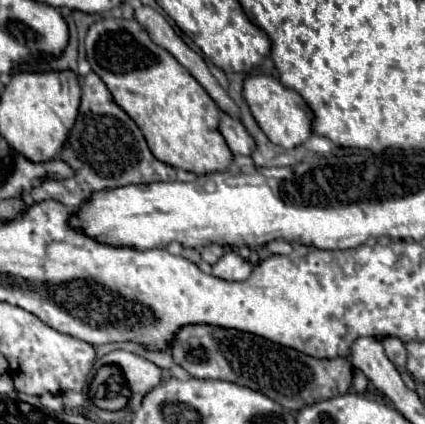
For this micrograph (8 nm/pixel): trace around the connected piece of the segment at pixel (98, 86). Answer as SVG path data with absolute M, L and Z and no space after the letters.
M88 73L82 79L82 103L78 117L64 149L58 153L58 159L68 163L74 169L74 175L62 181L48 179L40 187L34 187L34 191L30 191L30 199L34 203L56 199L70 209L80 209L94 191L178 179L174 167L158 161L152 155L138 125L114 103L110 91L96 73Z

